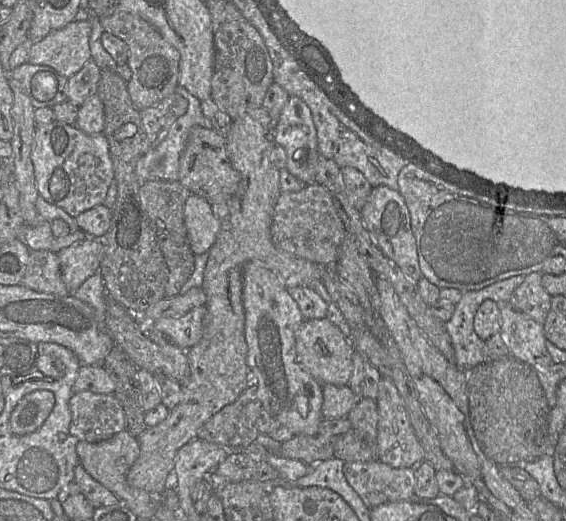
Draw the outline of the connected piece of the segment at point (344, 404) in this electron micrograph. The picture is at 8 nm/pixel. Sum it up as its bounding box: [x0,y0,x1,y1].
[322,384,358,419]

